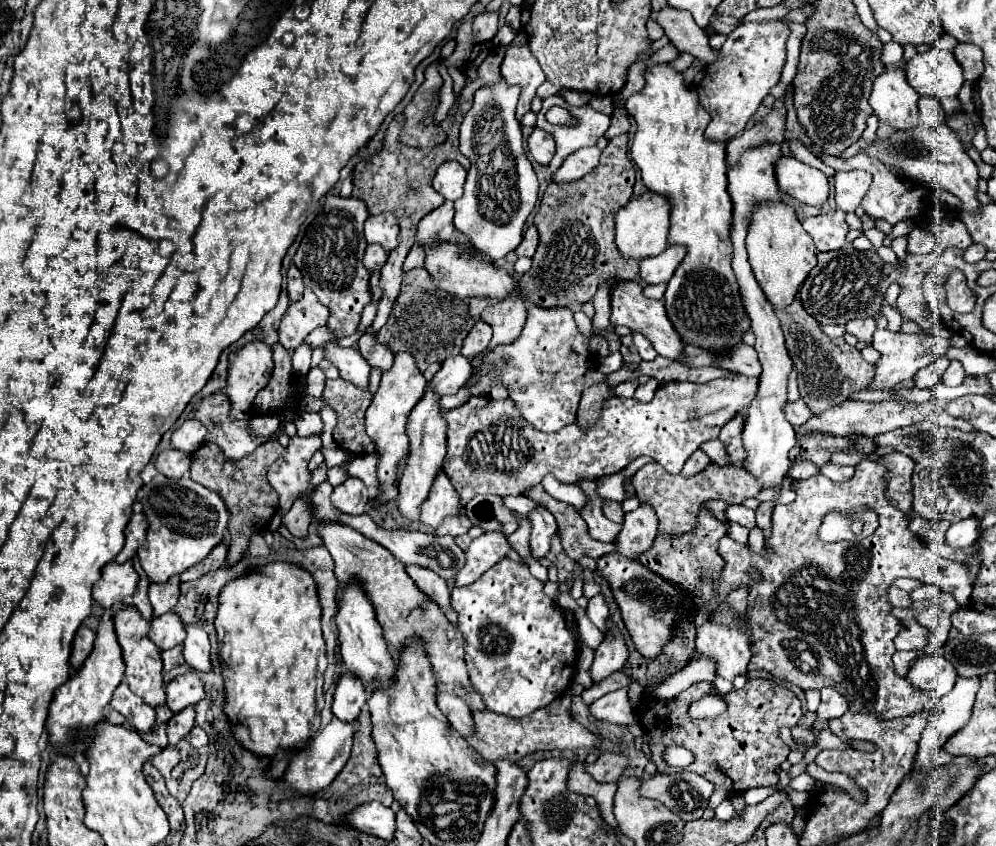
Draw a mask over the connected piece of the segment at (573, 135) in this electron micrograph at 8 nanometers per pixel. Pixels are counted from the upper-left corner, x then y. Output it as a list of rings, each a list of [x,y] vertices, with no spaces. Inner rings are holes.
[[[553,95],[547,97],[543,101],[541,111],[537,113],[537,127],[545,129],[547,133],[551,133],[555,137],[557,143],[557,153],[549,163],[551,171],[557,171],[561,167],[561,163],[565,161],[567,155],[587,145],[595,145],[599,137],[603,137],[603,133],[609,127],[609,115],[593,109],[591,105],[585,107],[567,107],[567,111],[571,113],[571,117],[575,119],[575,125],[553,125],[545,119],[545,113],[553,107],[553,105],[561,105],[561,97]]]

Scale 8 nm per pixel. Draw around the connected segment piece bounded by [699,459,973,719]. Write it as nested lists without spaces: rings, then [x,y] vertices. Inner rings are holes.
[[[863,459],[857,465],[855,477],[845,483],[833,483],[825,479],[825,475],[815,475],[811,479],[797,483],[797,499],[789,505],[775,505],[771,517],[771,537],[767,539],[765,557],[755,553],[751,545],[743,545],[733,541],[729,535],[719,539],[719,555],[725,565],[717,579],[709,575],[701,575],[701,595],[707,609],[707,615],[713,621],[737,627],[737,615],[727,605],[727,597],[739,585],[749,587],[747,609],[745,615],[739,617],[739,627],[749,629],[751,637],[751,661],[749,671],[767,671],[777,679],[785,679],[797,687],[805,689],[821,689],[825,685],[839,687],[839,691],[847,697],[849,709],[853,713],[881,713],[885,719],[905,717],[909,713],[925,709],[935,709],[939,697],[931,691],[919,691],[907,679],[901,679],[893,667],[893,637],[897,635],[899,621],[891,617],[891,603],[887,599],[887,587],[895,577],[911,577],[925,584],[936,584],[943,591],[953,593],[957,603],[969,601],[973,585],[969,583],[969,575],[965,575],[965,567],[961,563],[943,559],[935,555],[923,545],[915,533],[909,531],[905,513],[893,507],[883,495],[883,467],[877,461]],[[860,507],[873,507],[879,513],[879,527],[871,537],[861,541],[837,541],[825,543],[817,537],[817,527],[827,513],[840,510],[853,514]],[[751,569],[759,573],[759,579],[751,577]]]

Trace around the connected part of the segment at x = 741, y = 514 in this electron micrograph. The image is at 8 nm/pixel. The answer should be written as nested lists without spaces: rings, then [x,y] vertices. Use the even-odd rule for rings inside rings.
[[[727,505],[725,517],[729,521],[735,521],[735,523],[741,523],[747,527],[755,527],[755,513],[743,505]]]

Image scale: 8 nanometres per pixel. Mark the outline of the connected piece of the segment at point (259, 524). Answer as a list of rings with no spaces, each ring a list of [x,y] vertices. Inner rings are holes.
[[[273,439],[265,441],[263,445],[257,447],[257,451],[247,455],[245,459],[239,459],[237,463],[229,463],[221,459],[221,451],[217,451],[215,443],[203,443],[197,451],[191,453],[191,479],[219,493],[227,509],[231,511],[231,519],[229,519],[231,545],[229,545],[229,555],[227,555],[229,565],[235,565],[241,559],[243,551],[249,545],[249,537],[253,533],[263,533],[269,527],[269,519],[277,513],[279,495],[269,485],[267,471],[283,455],[285,455],[285,447],[281,447],[281,443]],[[263,487],[265,487],[265,497],[263,497]]]

